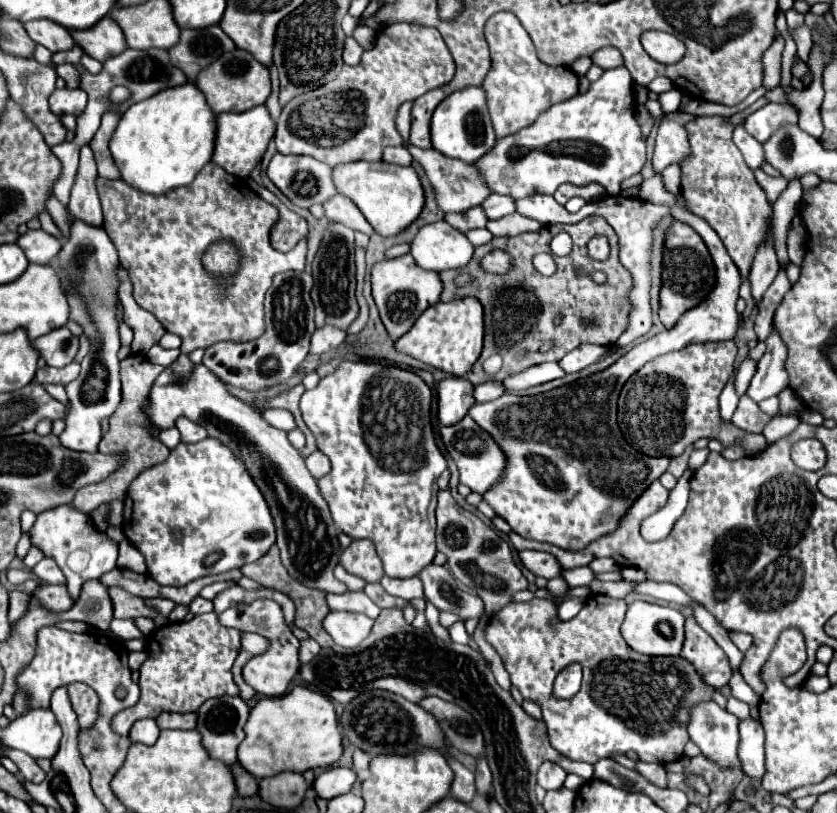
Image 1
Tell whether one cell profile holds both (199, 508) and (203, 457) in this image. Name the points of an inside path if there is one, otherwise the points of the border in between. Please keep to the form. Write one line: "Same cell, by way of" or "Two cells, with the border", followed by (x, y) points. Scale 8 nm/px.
Same cell, by way of (201, 493)

